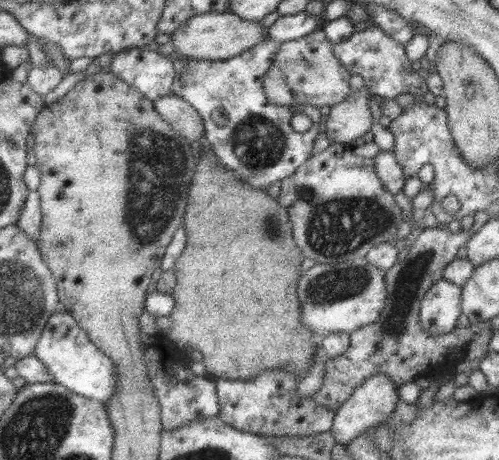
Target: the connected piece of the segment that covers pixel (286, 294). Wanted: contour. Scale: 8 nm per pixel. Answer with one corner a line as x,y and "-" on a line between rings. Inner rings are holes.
204,149
200,151
199,158
196,159
194,173
188,186
187,204
184,208
182,226
185,236
187,236
187,244
185,244
185,250
181,252
181,256
175,260
174,266
171,268
176,283
170,294
174,305
168,314
171,319
171,326
166,333
167,339
175,344
178,350
198,350
202,354
202,362
206,372
217,377
230,380
251,380
251,377
263,371
285,369
293,373
297,380
301,380
313,362
317,347
307,341
313,332
307,330
298,321
299,302
295,298
295,280
300,277
299,265
304,258
293,240
292,224
288,219
286,208
278,203
277,197
269,196
263,187
253,188
249,183
243,182
232,170
221,164
211,150

